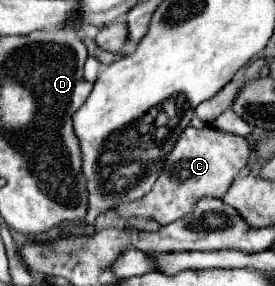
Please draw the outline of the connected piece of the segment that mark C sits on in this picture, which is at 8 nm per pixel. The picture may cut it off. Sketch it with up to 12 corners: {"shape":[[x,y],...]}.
{"shape":[[187,127],[145,199],[117,207],[167,225],[221,197],[249,143]]}

